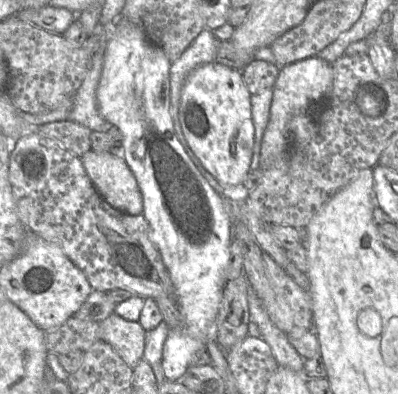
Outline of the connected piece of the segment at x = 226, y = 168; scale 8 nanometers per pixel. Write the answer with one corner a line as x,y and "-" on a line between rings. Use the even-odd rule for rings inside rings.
210,62
194,69
181,92
179,121
184,137
203,167
223,186
243,183
253,155
251,94
241,70

